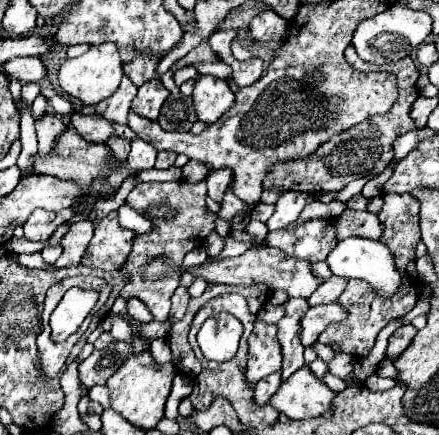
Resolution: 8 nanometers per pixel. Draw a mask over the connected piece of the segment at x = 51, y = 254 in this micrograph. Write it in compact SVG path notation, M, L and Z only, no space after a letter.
M46 245L42 249L41 255L46 263L53 265L55 261L59 258L59 256L61 256L62 252L63 248L60 245L57 246Z

